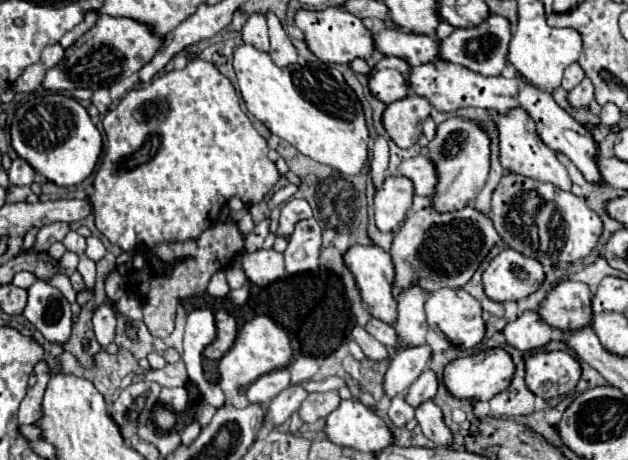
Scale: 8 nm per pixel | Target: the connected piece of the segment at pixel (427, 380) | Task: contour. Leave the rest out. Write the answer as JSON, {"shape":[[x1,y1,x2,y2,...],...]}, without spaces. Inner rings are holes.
{"shape":[[425,369,425,371,419,375,419,379,409,387,409,393,407,393,405,401,411,403,413,407,417,407,421,401,433,399,435,393,437,393,437,387,439,387,437,373,431,371,431,369]]}

